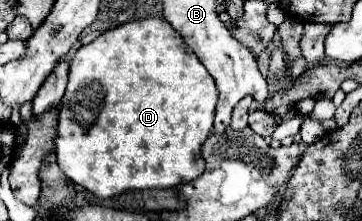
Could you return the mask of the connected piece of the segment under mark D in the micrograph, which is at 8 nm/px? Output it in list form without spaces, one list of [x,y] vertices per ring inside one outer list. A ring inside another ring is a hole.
[[[142,18],[134,22],[120,24],[116,28],[110,28],[102,32],[92,44],[82,46],[76,50],[72,62],[70,62],[70,74],[68,74],[68,86],[60,108],[60,124],[58,124],[58,136],[56,136],[56,158],[60,170],[78,186],[90,190],[92,194],[100,198],[112,198],[126,190],[144,190],[144,188],[174,188],[178,184],[190,182],[198,178],[204,172],[204,160],[200,158],[200,148],[204,140],[208,138],[212,124],[214,124],[214,108],[218,102],[218,90],[214,84],[214,78],[208,74],[208,70],[198,62],[196,54],[184,46],[184,40],[180,34],[164,20],[164,18]]]

